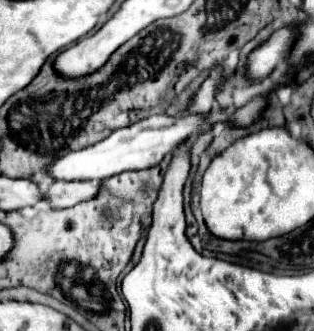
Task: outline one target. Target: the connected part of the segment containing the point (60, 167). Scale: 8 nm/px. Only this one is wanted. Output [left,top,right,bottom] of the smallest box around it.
[45,97,265,181]

